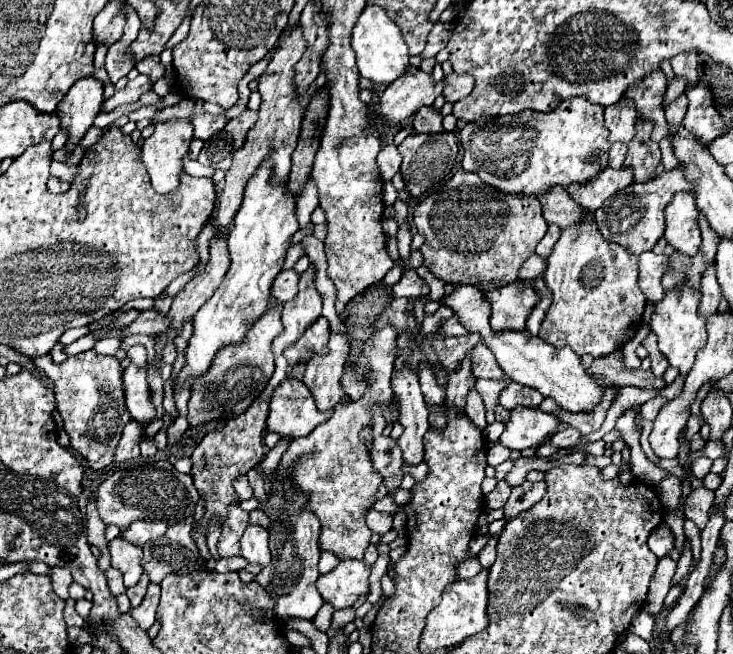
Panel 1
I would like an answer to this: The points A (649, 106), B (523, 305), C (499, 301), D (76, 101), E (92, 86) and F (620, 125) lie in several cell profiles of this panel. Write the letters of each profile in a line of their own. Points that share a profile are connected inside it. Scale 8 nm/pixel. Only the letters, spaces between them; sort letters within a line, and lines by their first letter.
A
B C
D E
F

